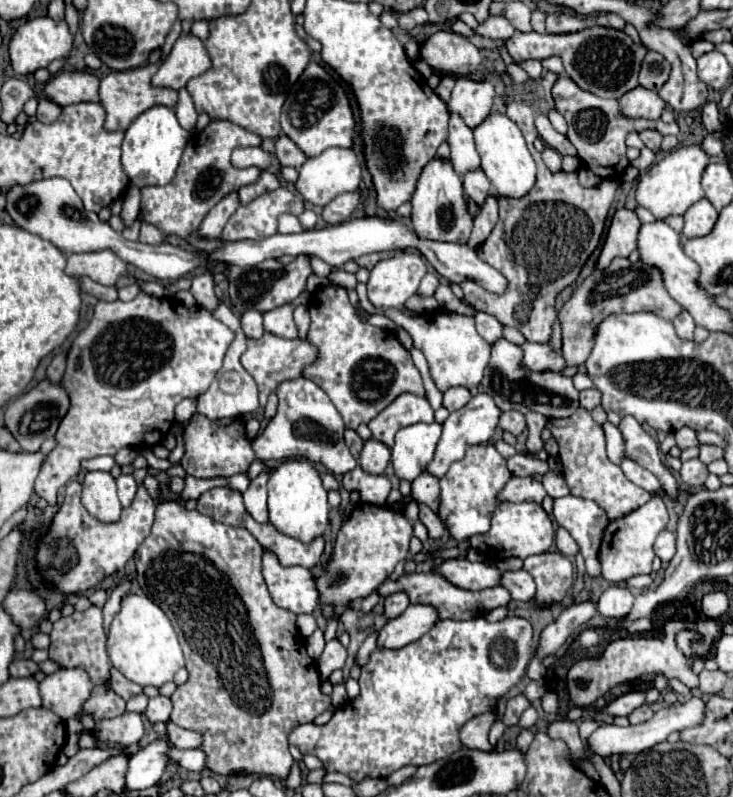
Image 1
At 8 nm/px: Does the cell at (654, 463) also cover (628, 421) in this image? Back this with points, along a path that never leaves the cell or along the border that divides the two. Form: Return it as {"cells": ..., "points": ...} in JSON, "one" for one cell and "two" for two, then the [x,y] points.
{"cells":"one","points":[[653,455]]}

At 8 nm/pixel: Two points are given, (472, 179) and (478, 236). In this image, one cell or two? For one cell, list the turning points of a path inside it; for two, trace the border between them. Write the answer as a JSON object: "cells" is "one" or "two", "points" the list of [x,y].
{"cells":"two","points":[[478,211],[481,211],[481,208],[483,208],[483,206],[485,205],[487,196],[491,192]]}

